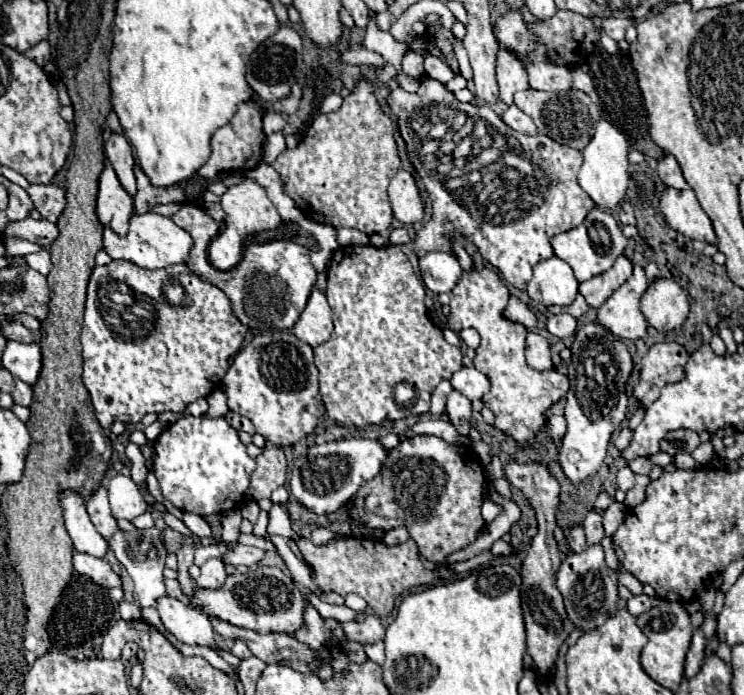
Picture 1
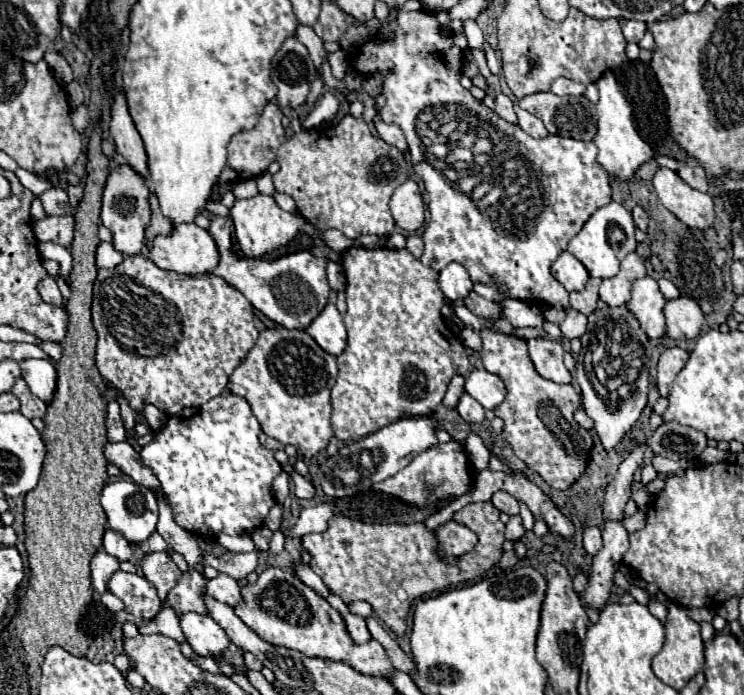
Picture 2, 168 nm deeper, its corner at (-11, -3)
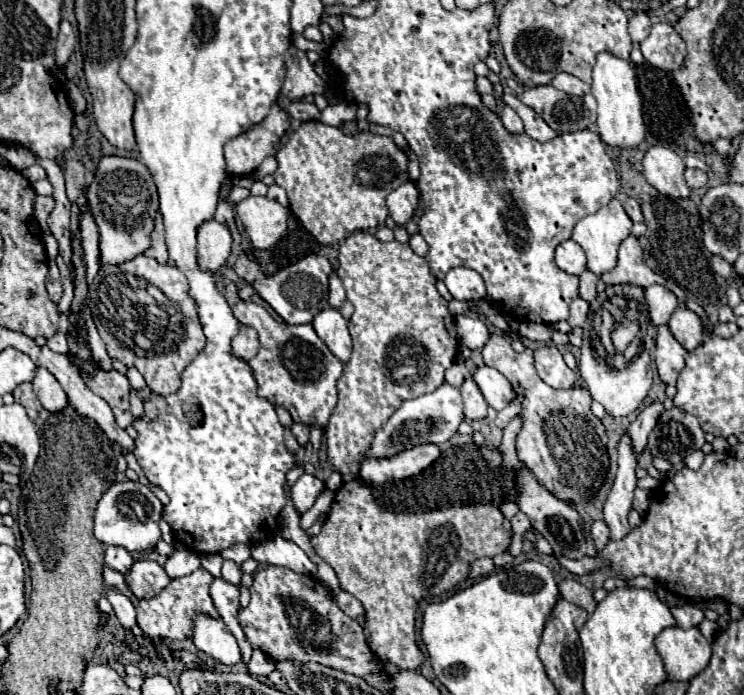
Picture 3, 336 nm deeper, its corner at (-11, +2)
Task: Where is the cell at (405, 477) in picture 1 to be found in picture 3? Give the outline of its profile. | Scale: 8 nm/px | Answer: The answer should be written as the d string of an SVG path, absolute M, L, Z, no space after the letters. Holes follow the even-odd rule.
M432 443L418 445L412 449L404 449L394 457L366 459L360 469L360 477L370 485L382 485L384 481L392 481L392 479L408 479L428 469L438 457L440 457L440 449L436 445Z

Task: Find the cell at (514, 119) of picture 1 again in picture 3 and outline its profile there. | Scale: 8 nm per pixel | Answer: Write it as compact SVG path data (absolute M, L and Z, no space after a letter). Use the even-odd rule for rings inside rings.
M504 95L504 103L510 105L510 107L520 115L520 119L524 121L524 133L526 133L528 137L544 143L544 141L550 141L550 139L554 139L554 137L558 135L554 129L550 129L550 127L546 125L546 121L544 121L538 113L534 113L534 111L532 111L528 105L524 105L518 97L514 97L514 95Z

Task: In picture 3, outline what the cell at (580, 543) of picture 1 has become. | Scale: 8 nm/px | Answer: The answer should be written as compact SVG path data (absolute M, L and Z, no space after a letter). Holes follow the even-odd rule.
M594 521L592 529L590 529L590 535L592 535L598 551L602 551L604 545L610 541L610 529L608 529L608 525L604 521Z

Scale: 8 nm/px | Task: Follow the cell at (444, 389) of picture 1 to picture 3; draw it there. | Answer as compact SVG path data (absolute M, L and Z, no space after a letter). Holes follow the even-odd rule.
M456 361L456 363L452 363L452 367L446 371L446 381L448 381L450 385L460 387L462 381L464 381L468 375L470 375L470 371L466 369L464 361Z

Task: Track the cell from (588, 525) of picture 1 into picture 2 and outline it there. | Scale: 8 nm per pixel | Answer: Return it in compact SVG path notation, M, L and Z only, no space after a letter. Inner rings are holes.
M644 444L632 450L624 462L620 464L614 480L606 488L606 498L604 498L604 520L610 522L622 522L624 520L624 506L630 498L630 484L632 484L632 474L634 470L642 464L642 454L644 454Z

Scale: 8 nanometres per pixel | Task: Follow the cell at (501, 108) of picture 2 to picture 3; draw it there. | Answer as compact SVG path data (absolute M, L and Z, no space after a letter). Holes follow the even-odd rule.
M508 105L502 109L502 123L504 123L504 127L510 131L510 133L514 133L514 135L520 135L520 133L524 133L524 125L522 125L522 121L520 121L520 117L516 115L516 111L514 109L510 109Z

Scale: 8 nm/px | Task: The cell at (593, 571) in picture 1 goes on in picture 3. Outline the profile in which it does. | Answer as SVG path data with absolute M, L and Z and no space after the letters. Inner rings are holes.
M624 433L618 443L618 475L604 503L604 521L610 527L612 541L620 541L630 531L628 513L632 509L634 489L638 481L636 467L638 467L638 453L632 449L630 435Z

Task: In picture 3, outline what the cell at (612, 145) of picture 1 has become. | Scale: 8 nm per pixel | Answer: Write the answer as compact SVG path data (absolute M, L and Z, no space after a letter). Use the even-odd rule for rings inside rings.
M602 51L596 55L594 71L592 71L592 95L598 101L598 133L604 143L618 145L620 149L636 147L646 133L642 119L642 97L638 93L636 69L630 59L620 59L614 53Z

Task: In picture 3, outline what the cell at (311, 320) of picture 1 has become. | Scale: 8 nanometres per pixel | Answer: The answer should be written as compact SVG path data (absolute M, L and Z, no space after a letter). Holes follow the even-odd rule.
M324 309L312 321L318 337L328 345L328 349L346 363L352 353L352 339L348 333L348 321L340 315L338 309Z

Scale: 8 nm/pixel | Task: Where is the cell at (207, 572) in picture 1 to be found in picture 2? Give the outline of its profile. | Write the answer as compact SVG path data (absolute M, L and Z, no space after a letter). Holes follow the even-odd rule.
M218 574L214 580L208 580L206 592L212 594L212 598L216 598L224 604L230 604L230 606L236 606L236 602L240 602L240 598L242 598L238 582L228 574Z

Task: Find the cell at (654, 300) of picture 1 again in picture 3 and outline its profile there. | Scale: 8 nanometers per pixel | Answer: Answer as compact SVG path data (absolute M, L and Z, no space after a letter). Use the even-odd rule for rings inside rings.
M680 307L676 313L672 313L672 317L668 321L668 327L670 327L672 335L676 337L676 341L686 351L694 351L704 343L702 319L686 307Z

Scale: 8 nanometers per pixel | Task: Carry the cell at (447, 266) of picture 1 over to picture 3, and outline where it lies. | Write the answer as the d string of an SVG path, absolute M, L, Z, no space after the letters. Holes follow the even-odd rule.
M468 267L450 269L444 283L454 299L464 301L464 299L484 299L486 297L484 281L480 273L476 273L474 269L468 269Z

